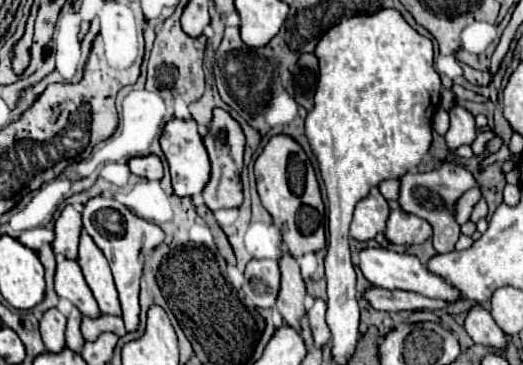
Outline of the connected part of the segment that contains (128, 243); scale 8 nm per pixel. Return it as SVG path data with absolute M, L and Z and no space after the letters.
M98 195L86 201L84 211L82 211L82 225L88 231L88 235L94 239L94 243L100 247L100 251L106 255L110 267L112 267L112 275L114 275L114 285L118 291L118 301L122 307L122 319L126 323L126 331L134 331L138 327L138 283L140 283L140 275L142 275L142 265L144 265L144 257L142 257L142 249L148 247L156 247L164 241L164 231L146 221L136 217L128 207L124 207L122 203L118 203L116 199Z

